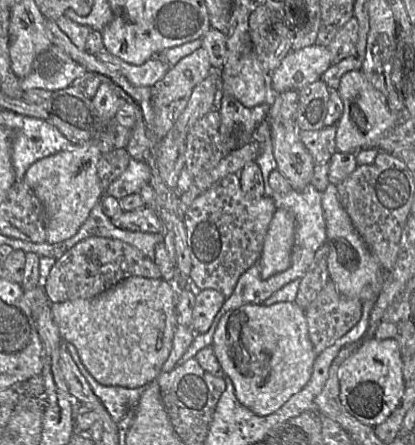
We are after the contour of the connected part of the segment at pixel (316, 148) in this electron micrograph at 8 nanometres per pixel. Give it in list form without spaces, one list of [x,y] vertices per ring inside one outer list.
[[[335,126],[318,131],[301,131],[300,138],[316,165],[328,165],[337,154],[342,154],[337,150]]]

